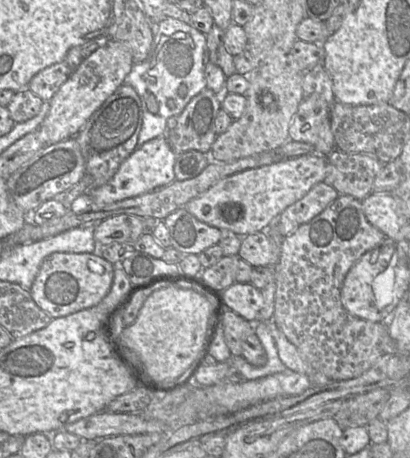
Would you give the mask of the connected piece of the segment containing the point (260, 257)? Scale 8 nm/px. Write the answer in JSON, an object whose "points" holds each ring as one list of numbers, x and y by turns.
{"points":[[265,231,243,236,238,257,255,267,274,267,280,258,281,244,273,241]]}

